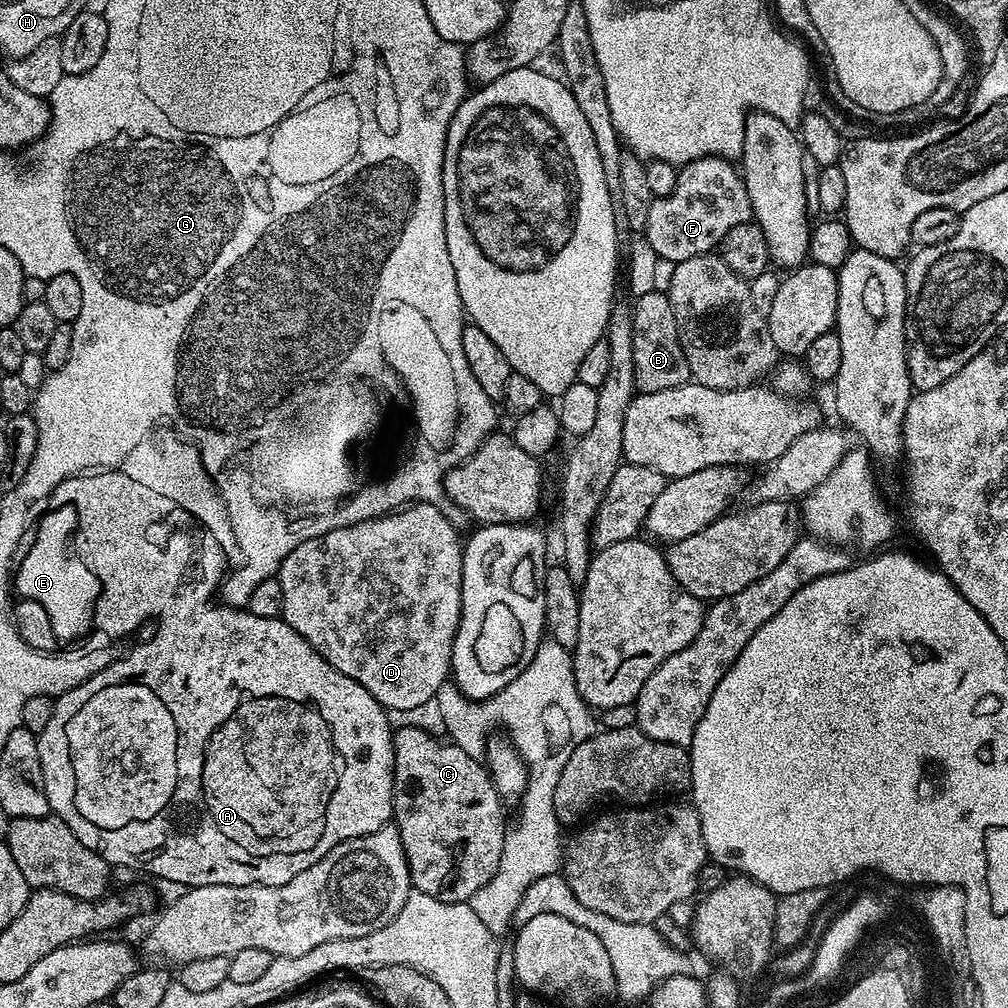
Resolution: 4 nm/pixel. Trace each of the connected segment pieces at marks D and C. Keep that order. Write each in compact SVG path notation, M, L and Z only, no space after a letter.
M413 502L385 515L375 516L350 526L342 526L338 530L330 530L326 534L315 536L294 546L294 550L286 554L286 558L279 566L278 579L282 586L282 610L280 611L282 619L291 628L298 630L298 634L302 634L302 638L306 638L306 642L310 642L310 646L314 646L314 650L318 650L318 654L322 654L322 658L326 658L326 662L334 666L334 670L366 686L366 690L374 694L376 701L392 714L412 712L415 708L422 707L423 704L431 705L436 699L438 690L450 680L452 651L462 614L464 545L462 536L456 533L459 532L457 525L453 524L443 511L440 511L437 505Z
M397 727L393 731L392 814L408 859L413 889L430 894L430 898L438 898L438 902L463 904L472 897L474 890L482 890L482 886L490 882L494 870L498 870L506 831L505 805L496 793L487 767L477 757L466 754L466 750L457 744L441 740L431 736L424 728Z

